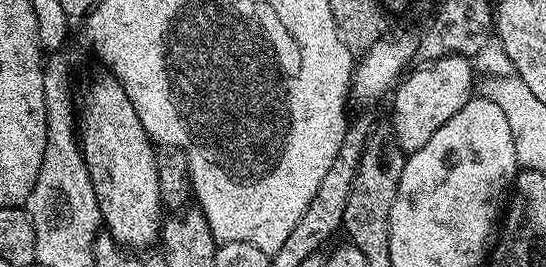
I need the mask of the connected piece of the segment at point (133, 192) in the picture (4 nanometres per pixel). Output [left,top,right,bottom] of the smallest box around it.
[77,75,165,250]

